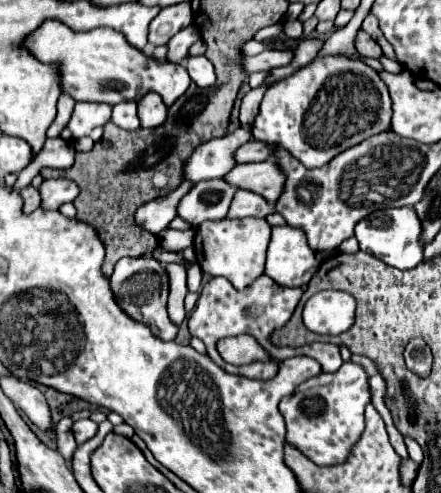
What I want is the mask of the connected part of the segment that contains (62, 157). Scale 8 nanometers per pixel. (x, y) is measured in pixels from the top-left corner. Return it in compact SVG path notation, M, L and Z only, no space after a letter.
M62 137L56 139L46 139L44 147L38 151L36 159L18 175L18 181L14 185L14 189L22 189L26 185L30 185L32 177L40 173L40 169L44 167L56 167L56 169L68 169L74 163L74 145L70 141L64 141Z

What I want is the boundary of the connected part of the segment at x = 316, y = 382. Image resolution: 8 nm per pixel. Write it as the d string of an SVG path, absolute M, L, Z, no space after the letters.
M348 361L336 373L320 373L298 389L280 401L280 413L286 419L286 441L318 465L344 463L364 431L364 407L370 403L368 373Z

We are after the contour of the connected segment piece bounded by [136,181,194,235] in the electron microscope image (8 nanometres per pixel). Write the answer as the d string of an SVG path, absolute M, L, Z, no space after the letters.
M182 181L182 185L174 191L170 191L164 197L158 197L150 203L144 203L142 207L138 207L136 211L136 223L140 223L142 229L150 231L150 233L160 233L164 229L168 229L170 221L176 217L176 207L180 203L180 199L192 189L194 183Z

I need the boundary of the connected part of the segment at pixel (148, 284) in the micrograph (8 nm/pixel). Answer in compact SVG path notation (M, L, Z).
M124 257L116 263L116 269L110 277L110 287L118 305L136 321L142 321L150 331L162 341L174 341L178 335L178 325L168 319L166 299L168 299L168 275L164 267L154 257Z

